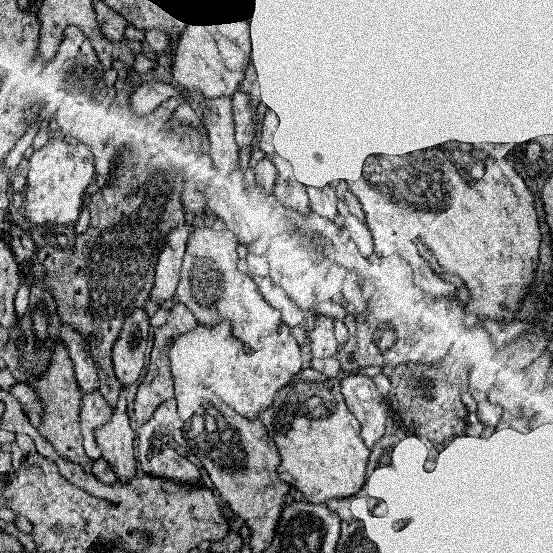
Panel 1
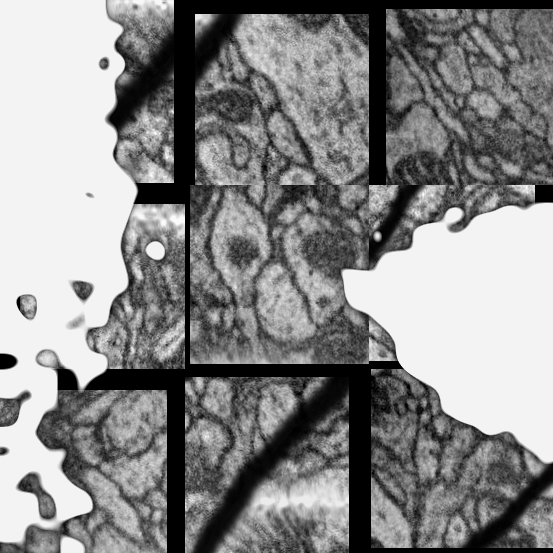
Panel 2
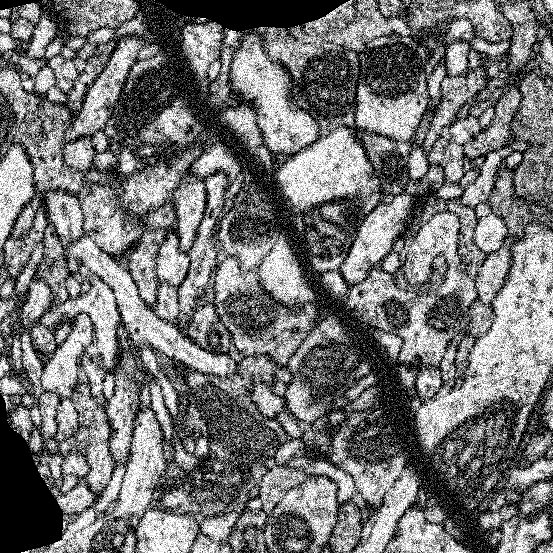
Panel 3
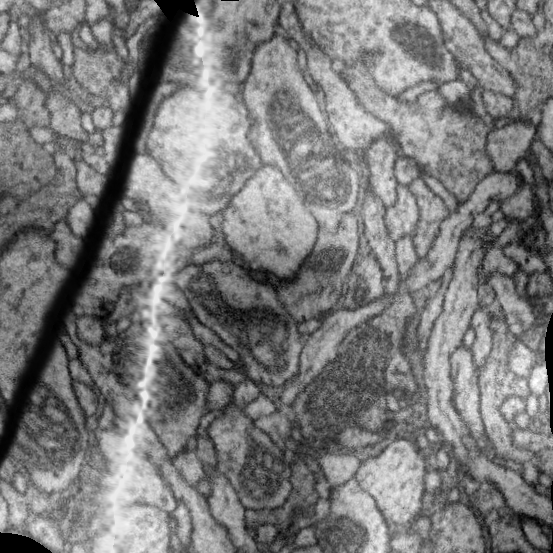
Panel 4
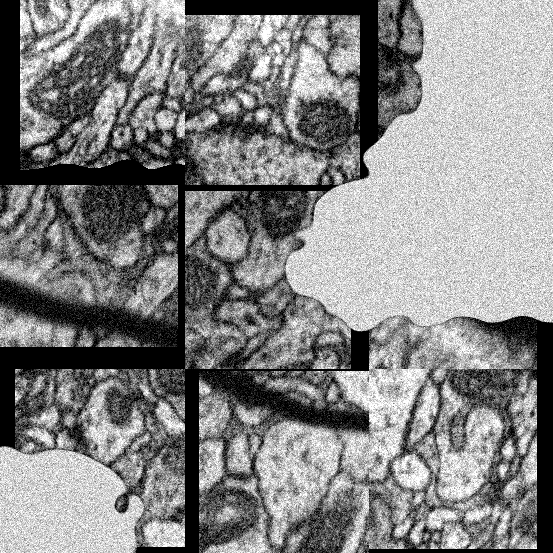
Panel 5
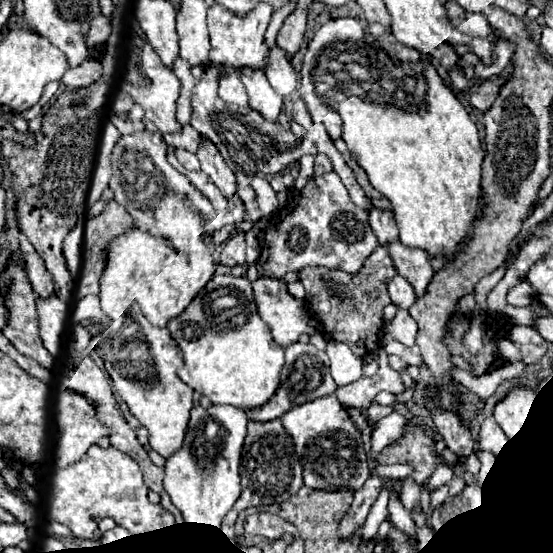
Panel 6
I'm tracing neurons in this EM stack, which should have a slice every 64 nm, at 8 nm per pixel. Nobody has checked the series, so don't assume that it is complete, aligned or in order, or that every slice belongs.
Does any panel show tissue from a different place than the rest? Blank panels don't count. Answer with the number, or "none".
none

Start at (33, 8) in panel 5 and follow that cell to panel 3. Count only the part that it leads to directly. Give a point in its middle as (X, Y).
(190, 198)

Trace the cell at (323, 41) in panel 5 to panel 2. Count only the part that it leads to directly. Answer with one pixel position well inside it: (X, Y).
(405, 89)

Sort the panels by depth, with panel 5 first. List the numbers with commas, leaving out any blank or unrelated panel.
5, 2, 3, 4, 6, 1

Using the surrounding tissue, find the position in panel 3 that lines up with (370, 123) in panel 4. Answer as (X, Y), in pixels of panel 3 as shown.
(203, 171)

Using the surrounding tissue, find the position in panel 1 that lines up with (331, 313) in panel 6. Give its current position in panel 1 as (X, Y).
(416, 405)

